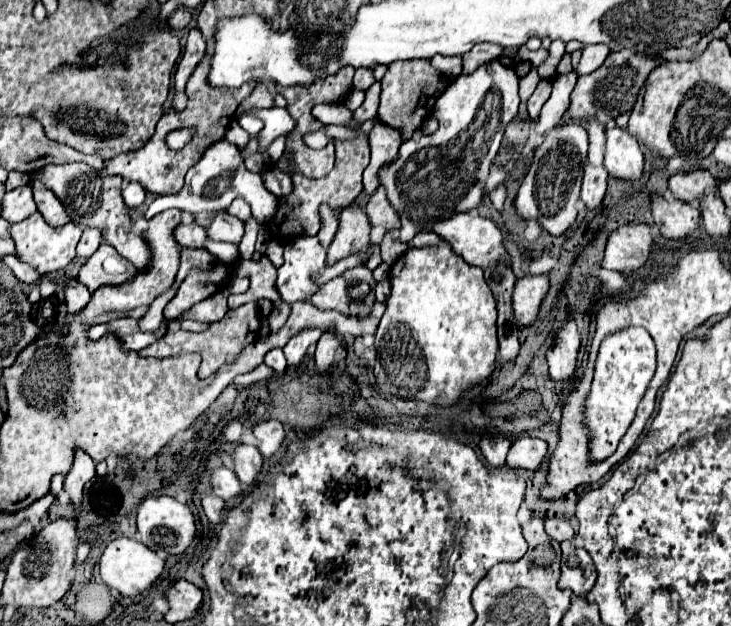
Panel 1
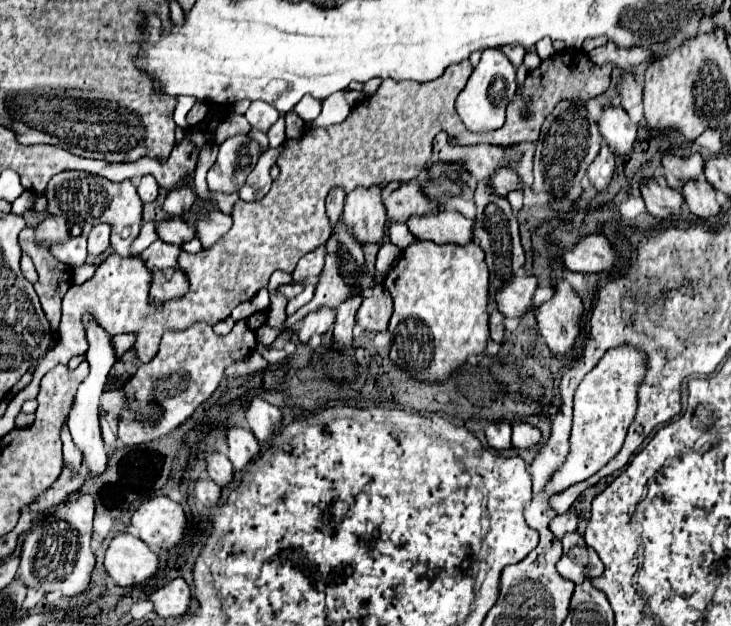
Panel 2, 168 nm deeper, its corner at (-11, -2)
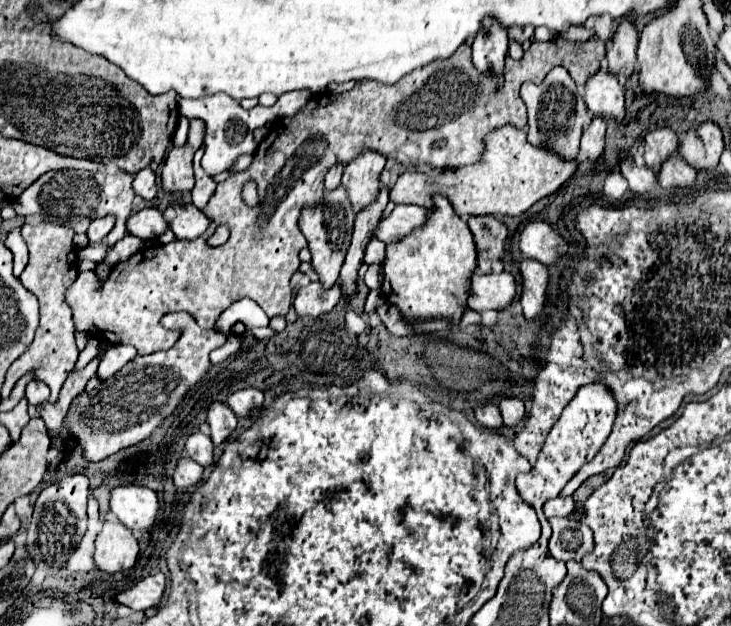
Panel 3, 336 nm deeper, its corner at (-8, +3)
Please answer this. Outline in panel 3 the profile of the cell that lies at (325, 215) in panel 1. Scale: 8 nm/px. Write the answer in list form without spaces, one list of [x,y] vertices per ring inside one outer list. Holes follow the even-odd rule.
[[[333,165],[325,175],[325,189],[327,191],[337,189],[341,185],[341,175],[343,175],[343,165]]]

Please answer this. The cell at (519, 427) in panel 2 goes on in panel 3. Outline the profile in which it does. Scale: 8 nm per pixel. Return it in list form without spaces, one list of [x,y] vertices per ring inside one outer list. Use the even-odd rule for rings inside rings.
[[[507,397],[507,399],[503,399],[501,405],[499,405],[499,409],[501,409],[501,415],[503,415],[505,427],[509,427],[509,429],[517,427],[517,425],[525,419],[523,401],[517,399],[517,397]]]

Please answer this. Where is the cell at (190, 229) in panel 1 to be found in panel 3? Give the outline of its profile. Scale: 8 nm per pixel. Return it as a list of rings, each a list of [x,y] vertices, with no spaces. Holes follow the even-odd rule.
[[[141,209],[127,219],[127,231],[131,235],[141,237],[143,241],[157,239],[167,229],[169,229],[169,223],[159,209]]]

